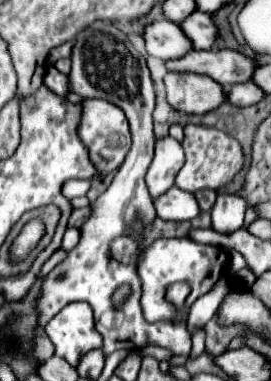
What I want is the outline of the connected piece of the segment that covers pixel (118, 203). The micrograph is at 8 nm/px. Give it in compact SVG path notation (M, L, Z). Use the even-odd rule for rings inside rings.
M95 21L77 35L71 59L73 59L73 67L69 71L69 91L81 97L95 97L95 99L101 97L121 107L131 125L133 145L121 169L107 187L107 191L101 193L97 201L91 205L89 219L79 227L81 233L79 243L71 251L67 251L65 261L61 261L43 279L43 285L35 299L35 309L37 309L35 331L45 331L47 321L55 317L67 303L85 301L91 305L95 313L95 329L103 335L105 357L117 349L139 349L147 345L169 349L175 355L189 355L191 339L189 333L185 331L185 323L169 325L169 323L145 321L139 305L141 281L137 275L137 267L121 265L109 255L109 241L113 237L125 235L125 229L129 229L131 225L129 221L133 221L133 217L139 215L143 225L151 225L155 219L153 201L145 185L145 173L153 159L153 147L155 147L153 119L151 119L151 113L155 109L155 87L149 77L145 57L131 45L125 33L121 33L115 25ZM59 275L63 275L63 279L59 279ZM119 285L129 285L131 293L119 307L115 307L111 303L111 295Z

